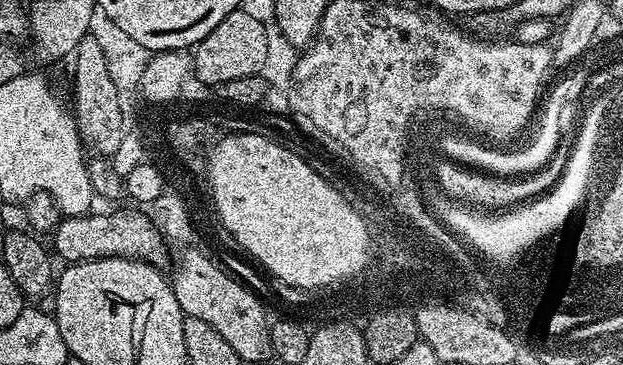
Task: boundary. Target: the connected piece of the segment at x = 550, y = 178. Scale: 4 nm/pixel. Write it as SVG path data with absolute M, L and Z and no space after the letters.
M564 131L549 163L535 173L530 173L523 177L494 176L491 173L479 172L461 164L458 164L458 166L443 164L443 166L439 168L439 180L441 180L443 188L447 190L445 198L452 201L455 200L455 202L460 205L487 212L506 210L529 202L538 196L542 196L542 194L548 192L550 188L555 187L567 164L575 144L575 139L576 133L574 131Z

